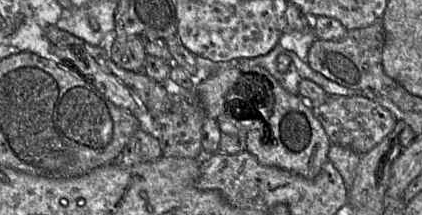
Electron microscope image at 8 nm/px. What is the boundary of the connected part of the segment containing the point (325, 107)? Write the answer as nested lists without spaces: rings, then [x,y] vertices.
[[[328,95],[322,104],[311,108],[332,144],[349,148],[359,155],[371,151],[391,133],[397,122],[387,109],[363,96]]]

